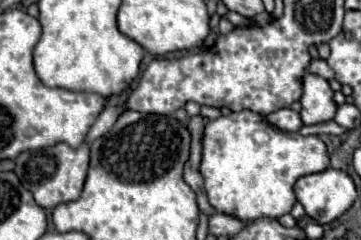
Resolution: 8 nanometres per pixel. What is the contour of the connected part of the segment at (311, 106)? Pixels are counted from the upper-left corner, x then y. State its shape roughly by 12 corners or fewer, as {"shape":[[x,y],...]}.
{"shape":[[314,74],[304,76],[304,124],[336,116],[334,90]]}

